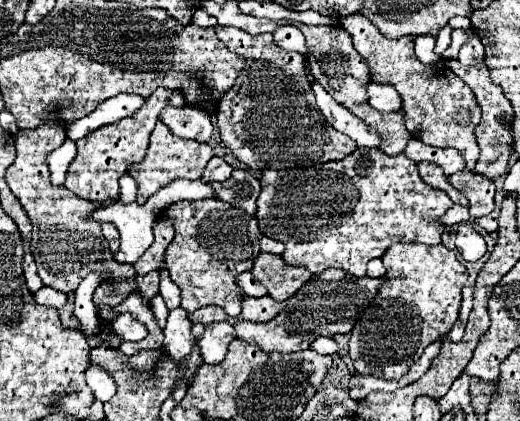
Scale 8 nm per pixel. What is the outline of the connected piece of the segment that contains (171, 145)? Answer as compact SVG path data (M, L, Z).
M157 121L157 127L151 133L151 143L147 149L145 159L131 167L131 171L127 171L139 185L139 195L137 201L145 203L155 191L159 191L161 187L165 187L167 183L175 181L175 179L201 179L205 165L209 163L209 159L213 157L213 147L207 143L199 143L199 141L191 141L191 139L181 139L175 137L167 125L163 125L161 121Z

